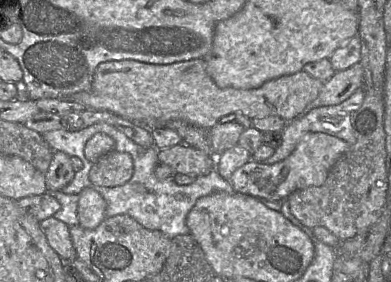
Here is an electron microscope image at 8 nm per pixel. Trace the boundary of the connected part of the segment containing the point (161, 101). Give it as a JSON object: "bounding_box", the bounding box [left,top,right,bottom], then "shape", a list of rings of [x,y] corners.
{"bounding_box":[65,58,323,132],"shape":[[[204,58],[167,65],[120,60],[100,63],[94,72],[91,89],[65,99],[81,104],[87,110],[114,113],[150,132],[164,128],[172,120],[182,120],[209,130],[232,114],[250,119],[279,116],[289,122],[303,114],[308,104],[317,98],[323,85],[323,81],[302,69],[271,79],[258,88],[220,88],[208,75]]]}

